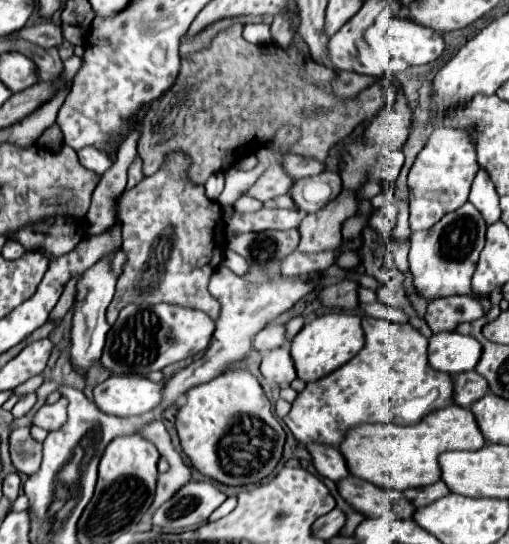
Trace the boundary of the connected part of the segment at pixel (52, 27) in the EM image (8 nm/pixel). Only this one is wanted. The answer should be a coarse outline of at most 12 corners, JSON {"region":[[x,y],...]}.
{"region":[[50,20],[22,28],[16,36],[42,48],[60,46],[62,28]]}

